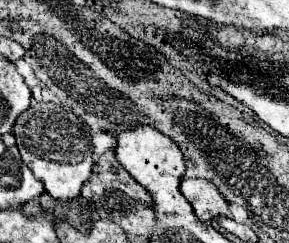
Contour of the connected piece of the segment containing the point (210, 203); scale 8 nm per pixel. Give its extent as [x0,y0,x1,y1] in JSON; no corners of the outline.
[180,180,230,222]

